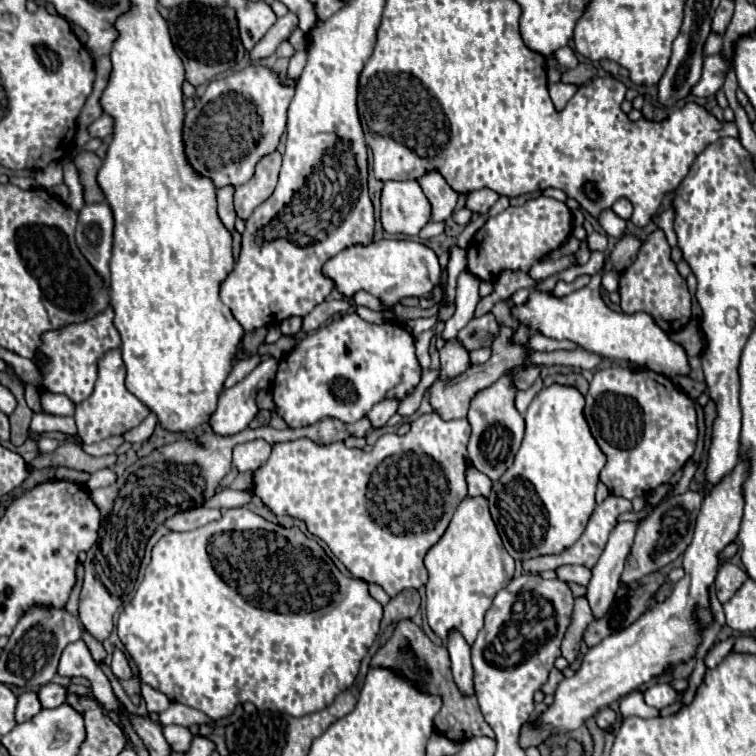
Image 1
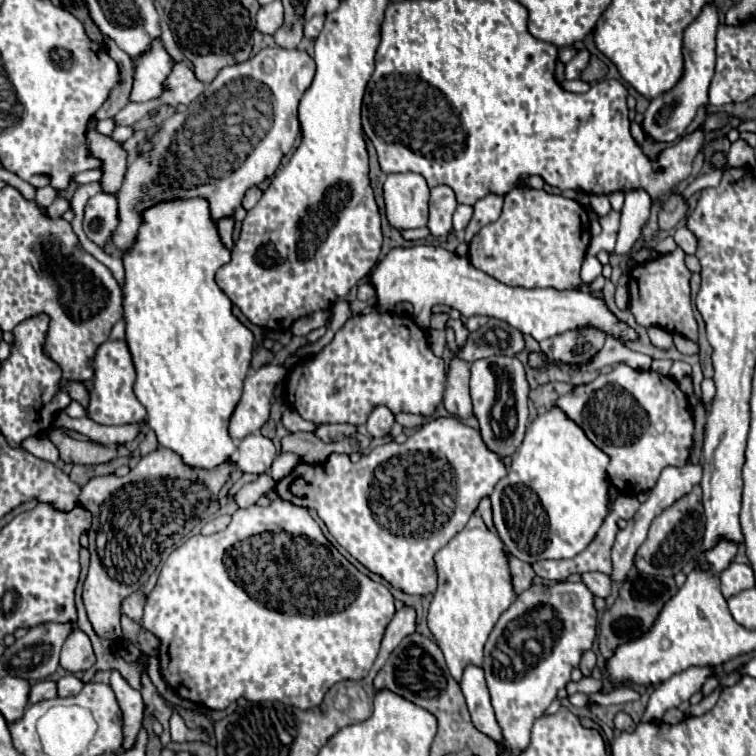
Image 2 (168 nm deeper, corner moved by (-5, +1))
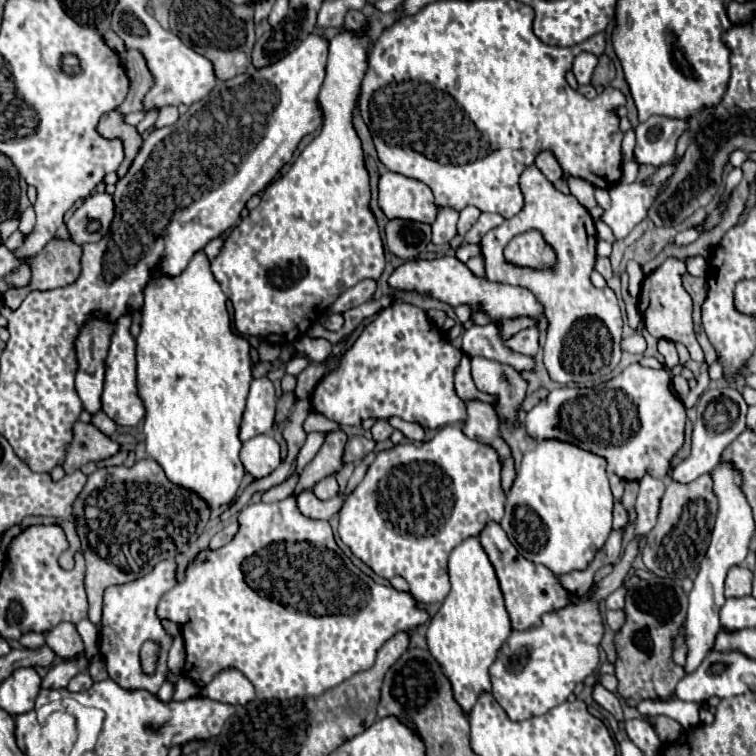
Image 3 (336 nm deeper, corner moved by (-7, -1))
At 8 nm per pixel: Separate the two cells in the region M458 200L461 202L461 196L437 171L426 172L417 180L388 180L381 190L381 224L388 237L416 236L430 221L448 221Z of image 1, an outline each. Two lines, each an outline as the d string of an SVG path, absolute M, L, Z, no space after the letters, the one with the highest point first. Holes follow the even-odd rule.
M437 171L426 172L417 181L432 205L431 221L448 221L459 206L456 202L461 202L458 192L453 191L444 176Z
M388 180L381 190L381 221L388 237L416 236L432 219L432 205L417 180Z

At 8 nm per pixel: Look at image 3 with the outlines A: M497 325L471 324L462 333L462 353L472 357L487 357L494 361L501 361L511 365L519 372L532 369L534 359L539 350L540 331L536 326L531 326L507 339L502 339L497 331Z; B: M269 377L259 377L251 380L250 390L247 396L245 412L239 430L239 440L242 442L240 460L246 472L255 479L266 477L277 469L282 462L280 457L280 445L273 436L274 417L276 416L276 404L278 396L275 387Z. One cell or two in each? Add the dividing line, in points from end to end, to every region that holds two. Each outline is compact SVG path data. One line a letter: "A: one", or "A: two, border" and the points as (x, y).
A: two, border (502, 339), (502, 342), (512, 351), (531, 356)
B: two, border (272, 433), (255, 434), (242, 442)

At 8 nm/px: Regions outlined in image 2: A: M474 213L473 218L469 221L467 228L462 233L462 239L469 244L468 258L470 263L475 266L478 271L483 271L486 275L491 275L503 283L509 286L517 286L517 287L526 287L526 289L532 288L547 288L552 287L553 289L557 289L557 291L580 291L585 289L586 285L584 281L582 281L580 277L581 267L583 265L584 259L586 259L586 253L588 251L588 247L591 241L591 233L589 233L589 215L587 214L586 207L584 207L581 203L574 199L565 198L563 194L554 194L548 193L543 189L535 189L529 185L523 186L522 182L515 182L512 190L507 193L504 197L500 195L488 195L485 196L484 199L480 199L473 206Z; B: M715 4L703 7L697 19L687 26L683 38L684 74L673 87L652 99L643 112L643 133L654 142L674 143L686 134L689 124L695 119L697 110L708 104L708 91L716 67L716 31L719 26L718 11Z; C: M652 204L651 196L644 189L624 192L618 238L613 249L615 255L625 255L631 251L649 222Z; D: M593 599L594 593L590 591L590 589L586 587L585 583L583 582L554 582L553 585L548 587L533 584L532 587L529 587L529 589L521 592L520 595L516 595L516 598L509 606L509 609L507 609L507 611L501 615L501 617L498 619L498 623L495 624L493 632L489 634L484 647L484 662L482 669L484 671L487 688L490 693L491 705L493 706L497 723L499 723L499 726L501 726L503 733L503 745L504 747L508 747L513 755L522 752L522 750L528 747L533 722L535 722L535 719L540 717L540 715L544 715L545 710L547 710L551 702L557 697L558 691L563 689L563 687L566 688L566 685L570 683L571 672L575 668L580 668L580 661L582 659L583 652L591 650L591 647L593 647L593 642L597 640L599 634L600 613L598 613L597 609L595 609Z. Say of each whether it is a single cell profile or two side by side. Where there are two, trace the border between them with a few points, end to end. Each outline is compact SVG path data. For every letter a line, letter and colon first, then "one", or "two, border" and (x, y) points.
A: two, border (504, 198), (500, 215), (492, 222), (485, 224), (472, 237), (469, 244)
B: one
C: one
D: one

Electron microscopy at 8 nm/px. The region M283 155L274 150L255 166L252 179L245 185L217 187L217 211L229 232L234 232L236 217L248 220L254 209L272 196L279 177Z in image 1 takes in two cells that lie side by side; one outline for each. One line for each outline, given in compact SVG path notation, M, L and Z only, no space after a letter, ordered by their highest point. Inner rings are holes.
M274 150L256 163L255 172L249 182L235 187L233 205L238 218L248 220L254 209L272 196L282 162L283 155Z
M231 185L217 187L217 211L220 220L224 226L228 228L229 232L234 232L236 220L235 208L233 205L233 195L235 187Z

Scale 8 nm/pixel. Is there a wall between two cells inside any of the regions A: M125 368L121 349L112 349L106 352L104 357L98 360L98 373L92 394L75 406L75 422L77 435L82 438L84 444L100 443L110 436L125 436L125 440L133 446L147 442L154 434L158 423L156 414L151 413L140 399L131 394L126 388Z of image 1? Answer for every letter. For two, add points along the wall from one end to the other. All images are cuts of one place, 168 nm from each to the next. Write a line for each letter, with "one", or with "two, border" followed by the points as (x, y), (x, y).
A: two, border (151, 413), (137, 425), (124, 435)

